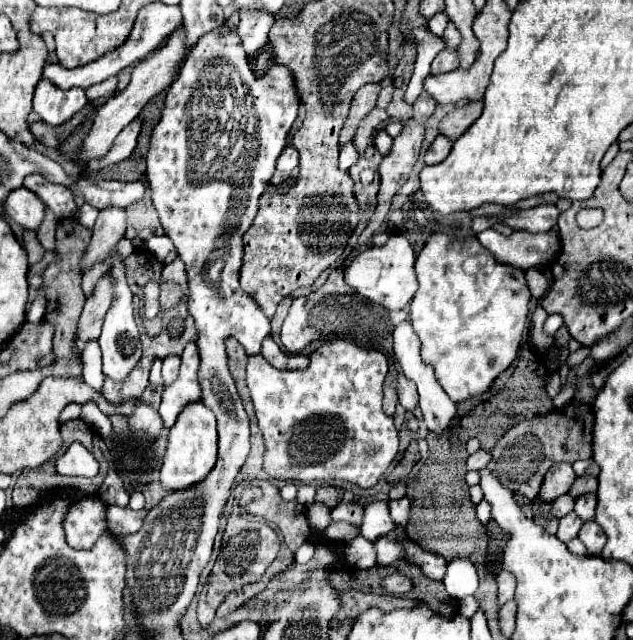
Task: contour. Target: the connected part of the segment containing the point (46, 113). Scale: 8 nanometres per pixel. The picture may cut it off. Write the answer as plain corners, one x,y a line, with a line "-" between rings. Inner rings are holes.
41,79
33,95
33,111
49,125
57,127
69,121
87,103
85,91
75,87
69,91
57,89
49,81

